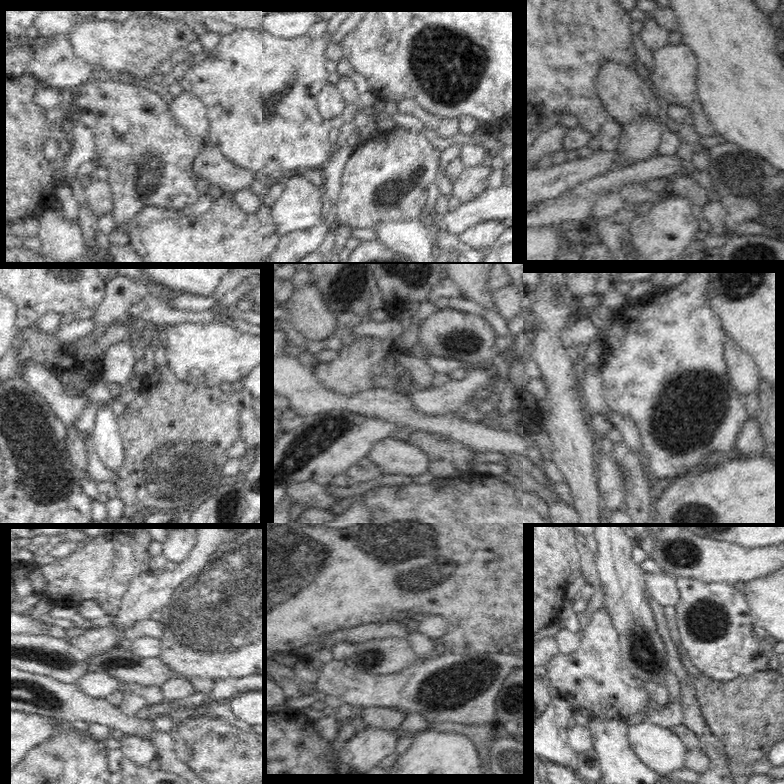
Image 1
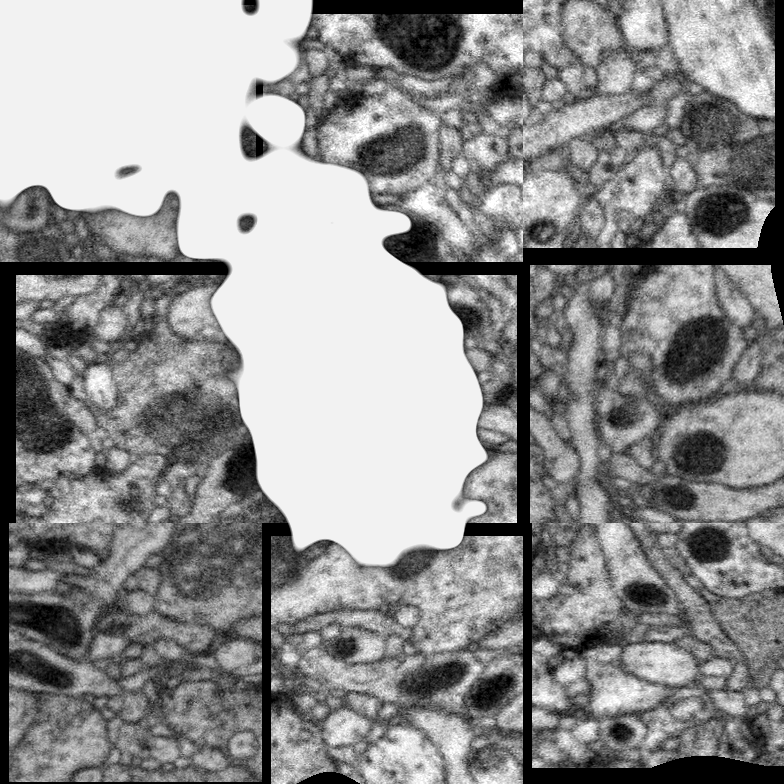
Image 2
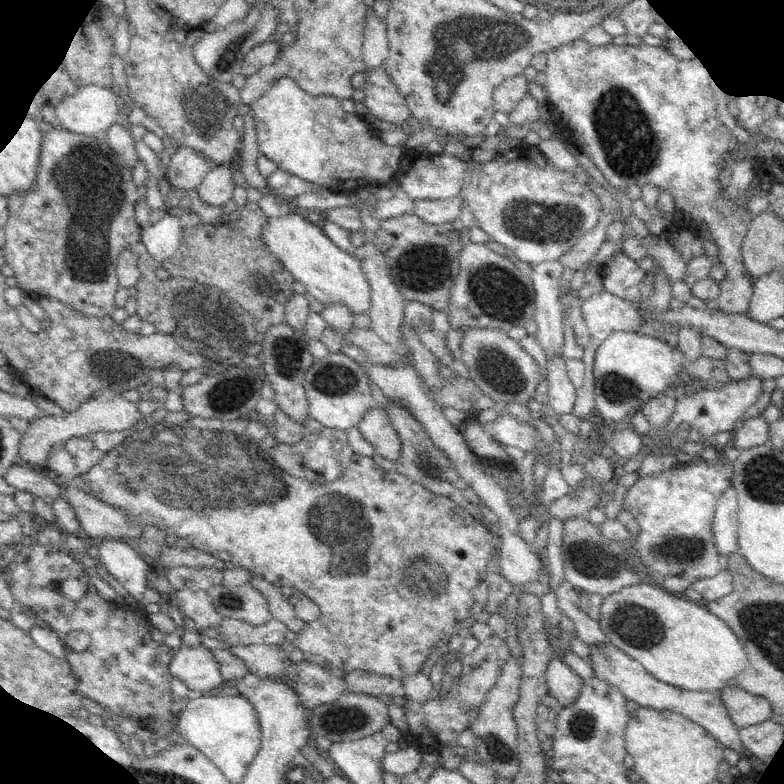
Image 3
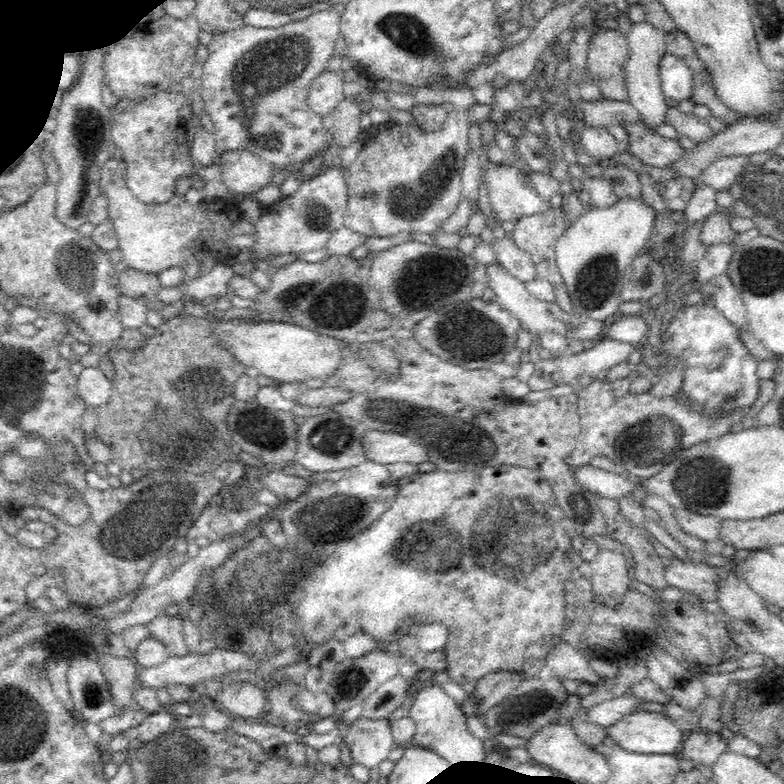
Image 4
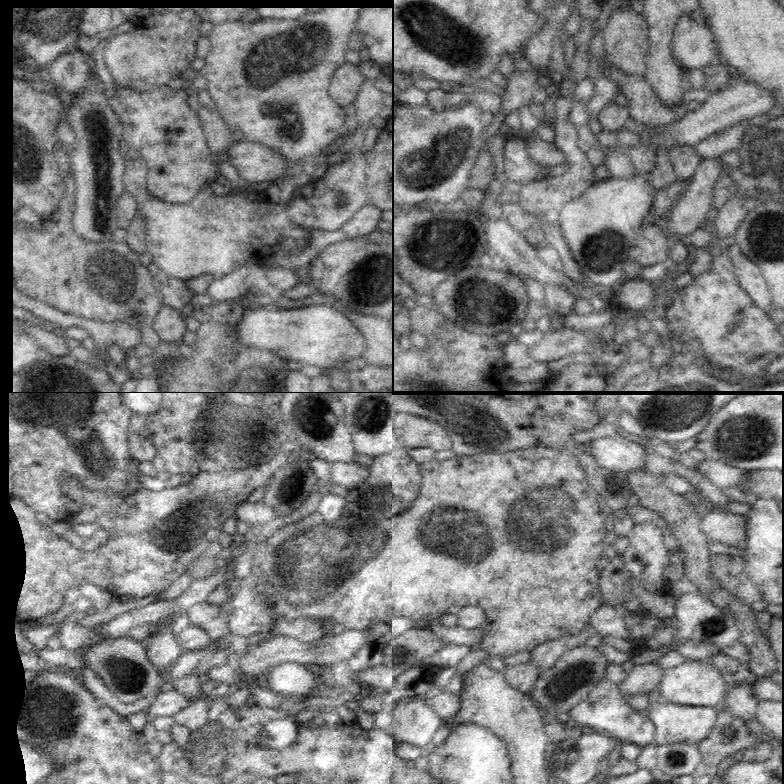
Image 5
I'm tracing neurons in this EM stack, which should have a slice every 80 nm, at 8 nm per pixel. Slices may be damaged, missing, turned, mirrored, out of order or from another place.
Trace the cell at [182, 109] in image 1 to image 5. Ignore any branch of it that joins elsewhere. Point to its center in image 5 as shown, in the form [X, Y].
[218, 133]

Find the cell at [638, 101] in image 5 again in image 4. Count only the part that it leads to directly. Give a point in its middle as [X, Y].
[654, 151]

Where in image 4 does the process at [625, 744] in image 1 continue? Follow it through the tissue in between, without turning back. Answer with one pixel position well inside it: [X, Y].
[651, 774]

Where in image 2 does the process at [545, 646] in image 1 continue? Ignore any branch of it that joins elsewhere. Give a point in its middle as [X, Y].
[502, 640]

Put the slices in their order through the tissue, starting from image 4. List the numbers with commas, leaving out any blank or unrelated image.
4, 5, 3, 2, 1

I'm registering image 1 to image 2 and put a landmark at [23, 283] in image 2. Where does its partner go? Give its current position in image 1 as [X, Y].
[38, 298]

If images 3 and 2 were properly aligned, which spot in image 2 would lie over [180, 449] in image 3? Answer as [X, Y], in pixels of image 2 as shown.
[225, 532]

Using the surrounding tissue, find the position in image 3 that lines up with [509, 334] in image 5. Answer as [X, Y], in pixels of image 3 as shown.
[500, 407]

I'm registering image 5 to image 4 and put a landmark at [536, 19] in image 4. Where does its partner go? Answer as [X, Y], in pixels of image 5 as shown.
[552, 3]

